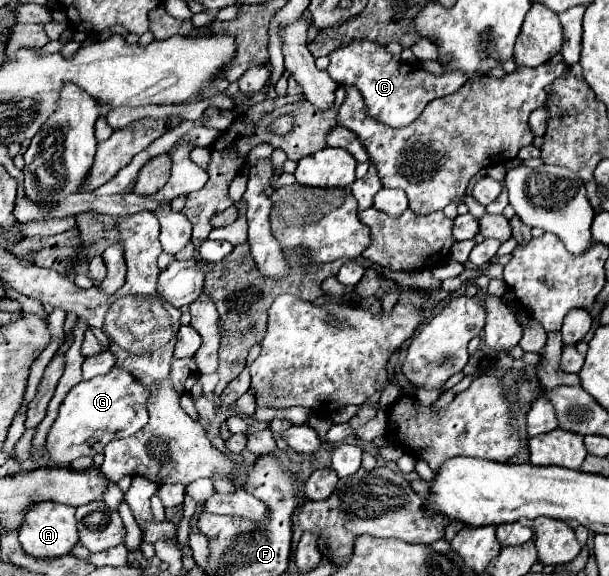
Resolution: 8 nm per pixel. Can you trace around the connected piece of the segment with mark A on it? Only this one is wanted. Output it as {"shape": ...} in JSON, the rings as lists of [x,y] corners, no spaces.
{"shape":[[[57,502],[33,504],[19,526],[19,542],[23,550],[35,558],[53,558],[53,556],[69,554],[71,548],[79,542],[77,526],[75,526],[75,508]]]}

